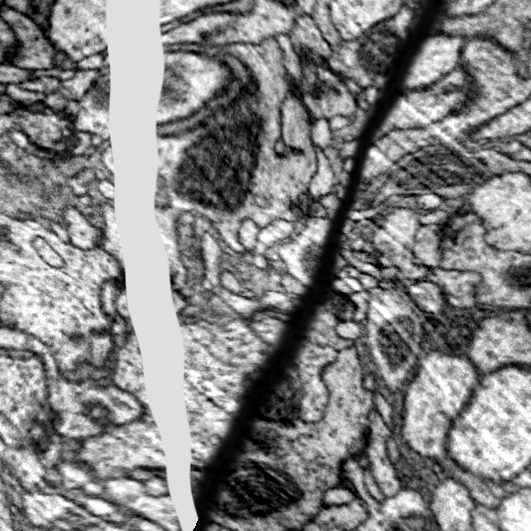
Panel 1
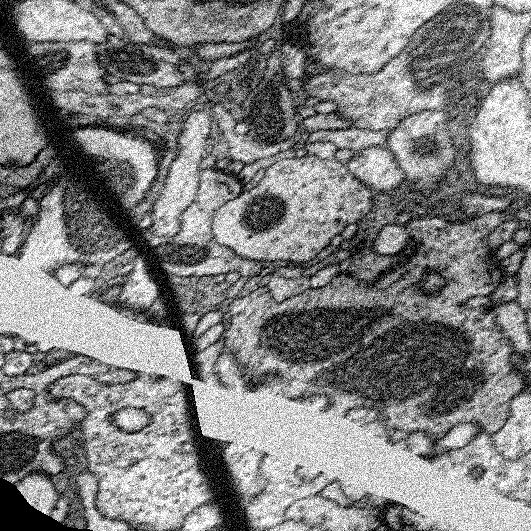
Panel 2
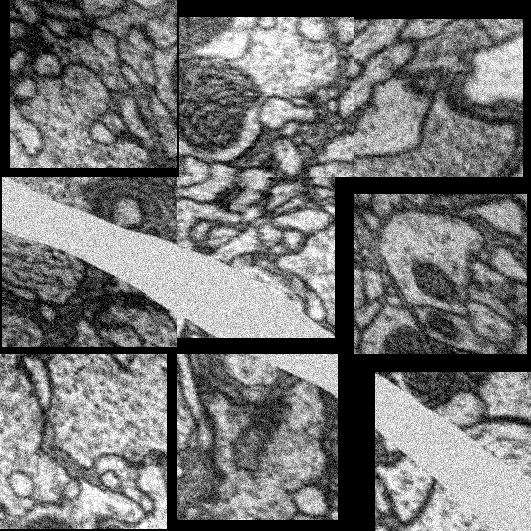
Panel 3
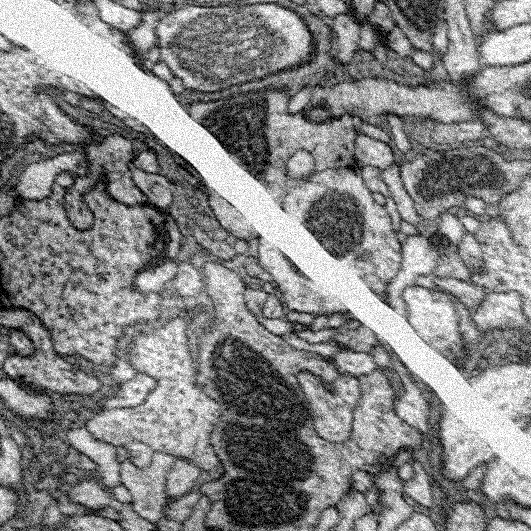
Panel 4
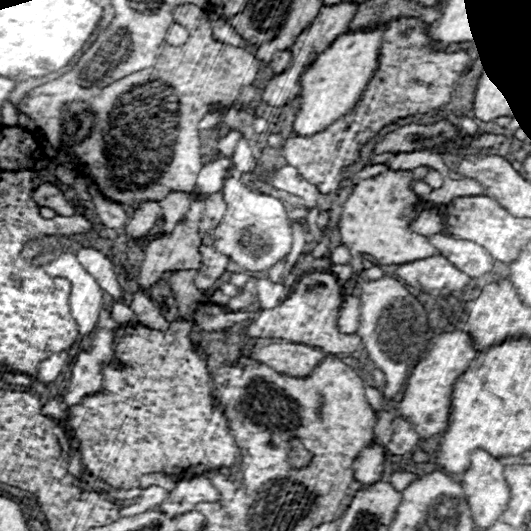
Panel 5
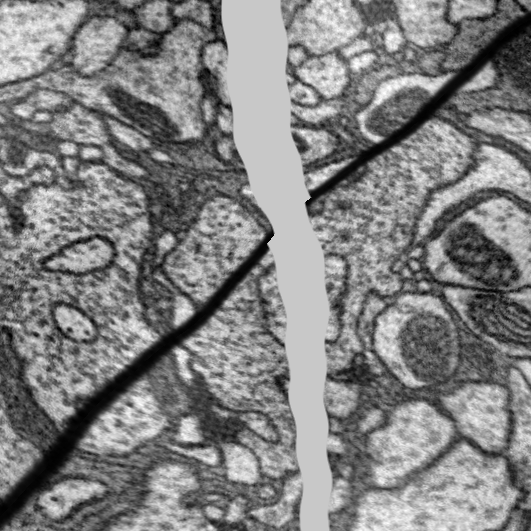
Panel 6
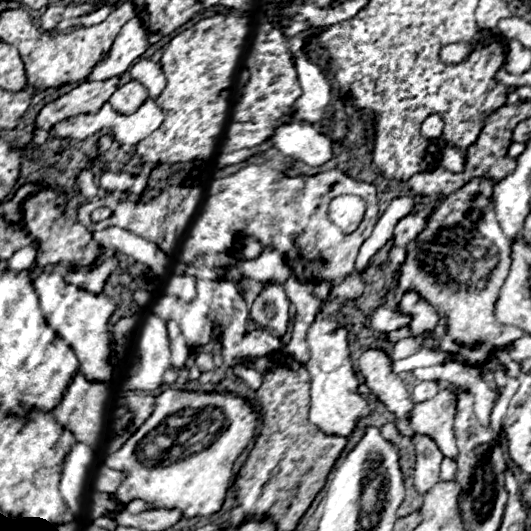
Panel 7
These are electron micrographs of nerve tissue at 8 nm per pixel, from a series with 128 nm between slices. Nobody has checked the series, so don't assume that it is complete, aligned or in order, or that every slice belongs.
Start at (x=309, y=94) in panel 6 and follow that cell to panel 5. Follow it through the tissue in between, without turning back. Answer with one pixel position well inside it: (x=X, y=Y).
(x=282, y=59)

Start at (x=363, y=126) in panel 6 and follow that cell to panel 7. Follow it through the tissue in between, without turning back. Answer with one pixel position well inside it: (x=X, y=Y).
(x=367, y=491)

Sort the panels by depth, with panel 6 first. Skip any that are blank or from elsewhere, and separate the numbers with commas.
6, 7, 3, 5, 1, 4, 2

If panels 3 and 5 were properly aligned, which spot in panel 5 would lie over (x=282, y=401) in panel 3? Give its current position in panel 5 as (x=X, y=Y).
(x=313, y=389)

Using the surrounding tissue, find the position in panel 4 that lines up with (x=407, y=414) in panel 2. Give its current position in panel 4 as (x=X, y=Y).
(x=228, y=485)

